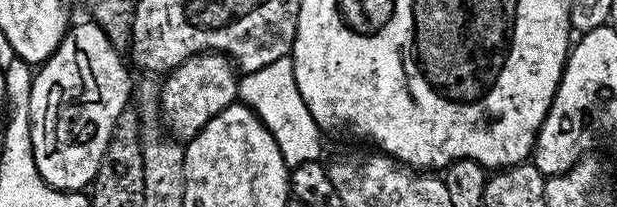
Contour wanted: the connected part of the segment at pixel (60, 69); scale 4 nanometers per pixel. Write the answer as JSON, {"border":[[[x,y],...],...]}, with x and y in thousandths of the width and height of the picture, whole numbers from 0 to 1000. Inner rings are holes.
{"border":[[[139,92],[133,121],[120,116],[96,208],[92,242],[68,295],[52,357],[49,440],[49,643],[55,778],[63,845],[81,903],[100,918],[136,918],[149,899],[151,850],[177,705],[193,556],[211,502],[219,411],[209,396],[209,343],[196,300],[198,261],[173,188],[156,101]]]}

